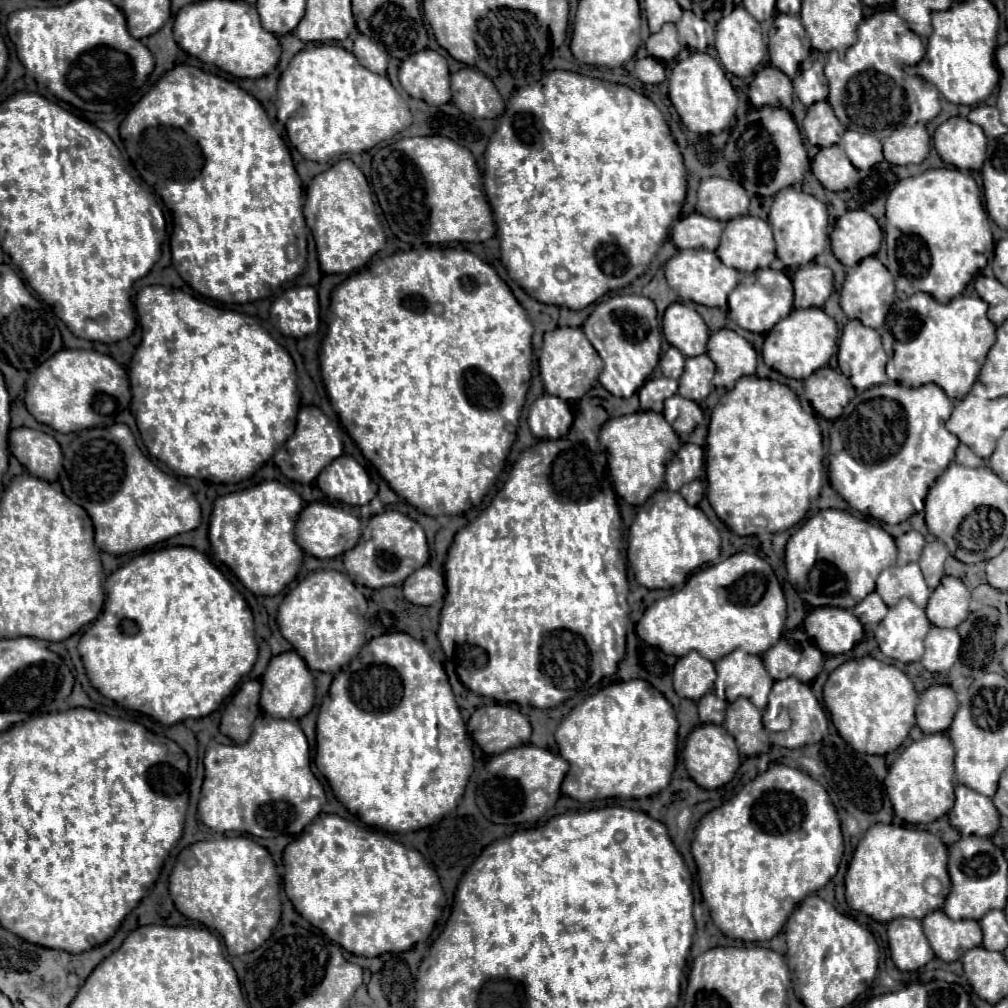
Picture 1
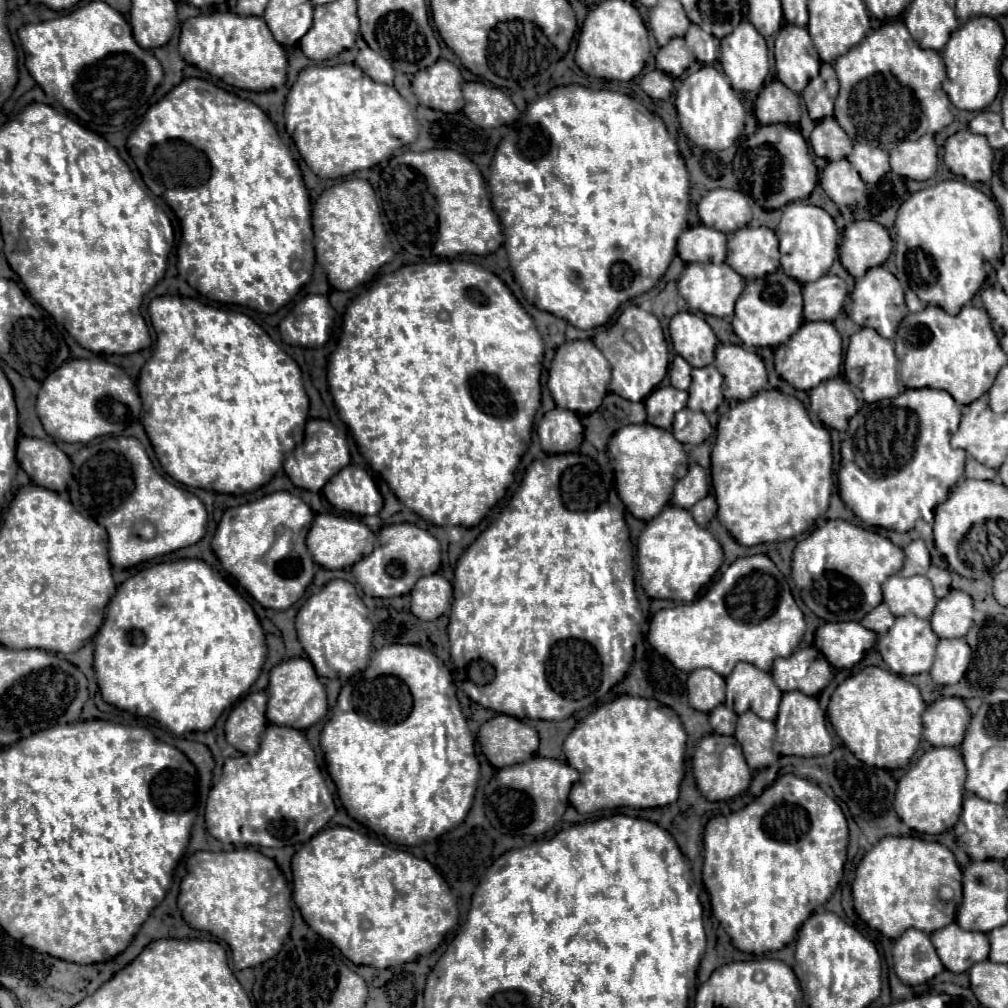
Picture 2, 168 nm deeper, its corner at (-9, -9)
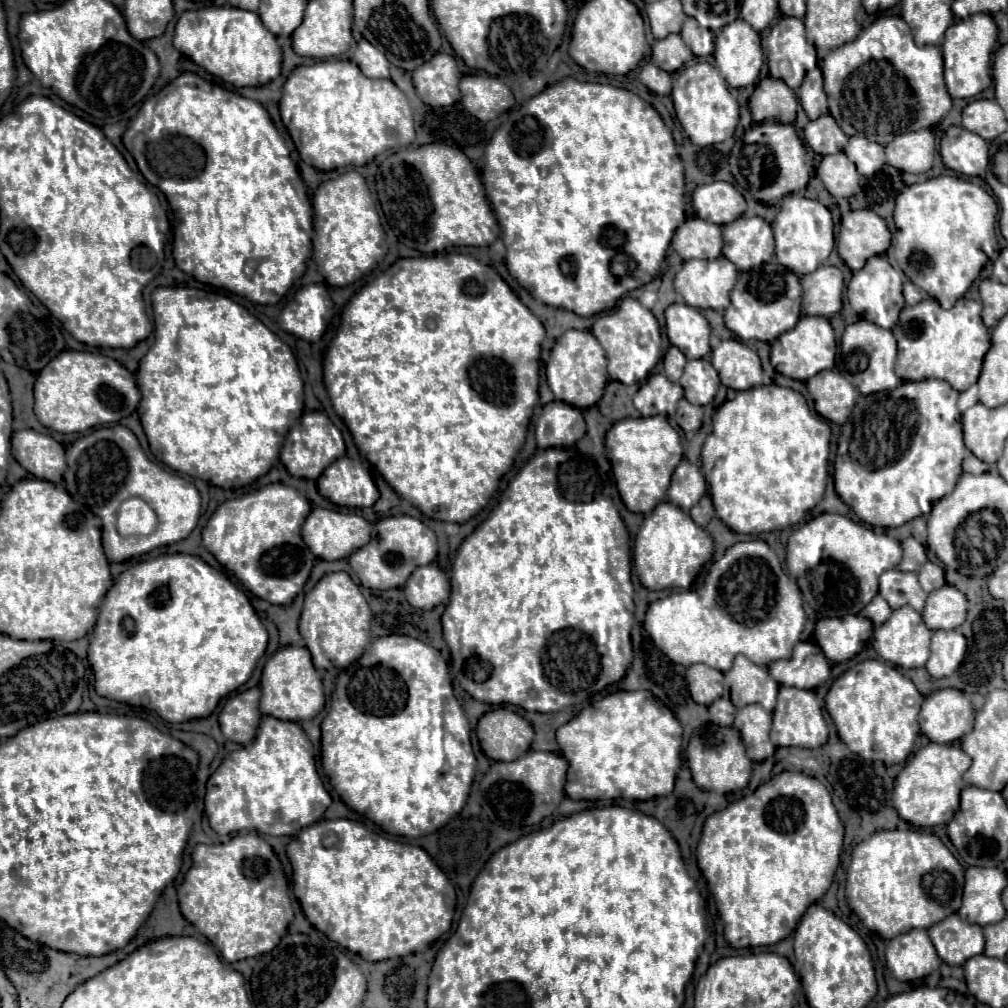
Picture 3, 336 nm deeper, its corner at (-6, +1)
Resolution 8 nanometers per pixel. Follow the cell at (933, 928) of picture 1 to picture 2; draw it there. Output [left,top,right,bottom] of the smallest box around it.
[931,922,989,972]

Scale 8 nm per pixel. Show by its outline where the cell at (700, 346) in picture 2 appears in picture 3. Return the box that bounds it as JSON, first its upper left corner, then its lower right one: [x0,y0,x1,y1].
[666,304,710,358]

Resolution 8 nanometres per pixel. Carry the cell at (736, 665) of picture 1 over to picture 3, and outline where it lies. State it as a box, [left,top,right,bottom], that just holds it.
[724,656,778,712]

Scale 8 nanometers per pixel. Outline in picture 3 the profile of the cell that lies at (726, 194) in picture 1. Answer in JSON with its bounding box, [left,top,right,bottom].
[692,182,746,226]

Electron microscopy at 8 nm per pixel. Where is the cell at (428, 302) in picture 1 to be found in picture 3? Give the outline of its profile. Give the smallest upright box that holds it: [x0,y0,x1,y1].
[324,253,544,524]

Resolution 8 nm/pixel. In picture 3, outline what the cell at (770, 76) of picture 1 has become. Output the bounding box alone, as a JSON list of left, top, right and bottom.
[750,78,796,124]

